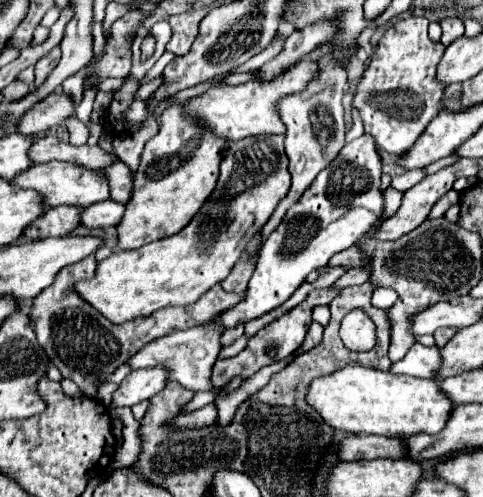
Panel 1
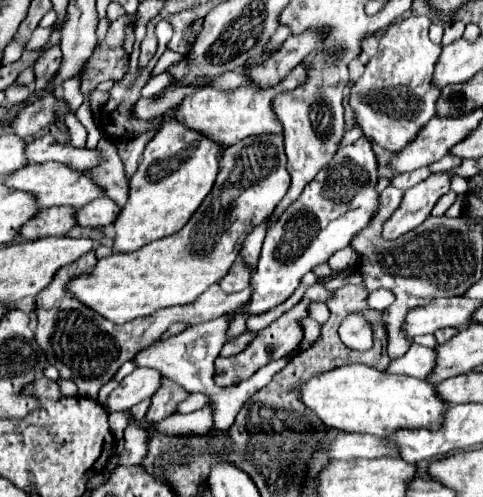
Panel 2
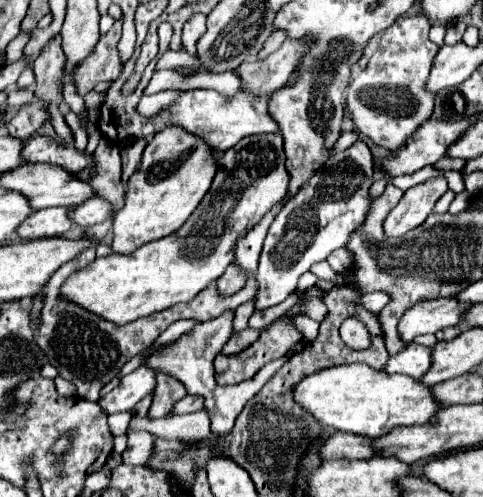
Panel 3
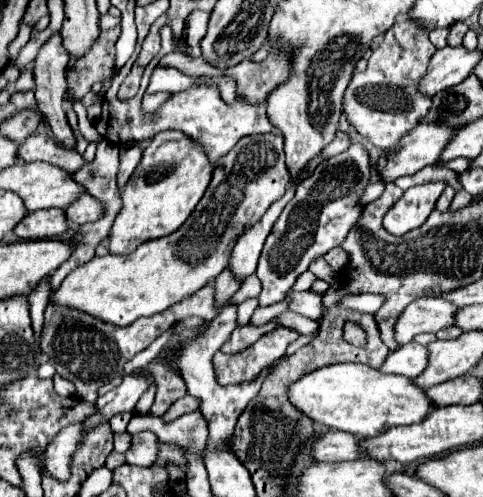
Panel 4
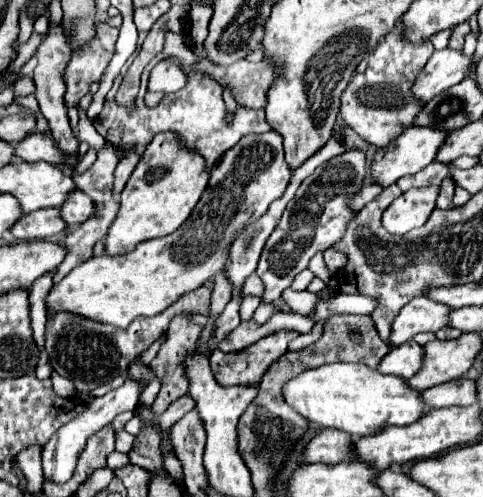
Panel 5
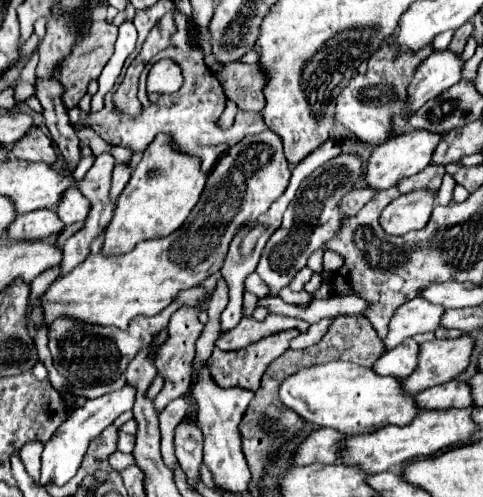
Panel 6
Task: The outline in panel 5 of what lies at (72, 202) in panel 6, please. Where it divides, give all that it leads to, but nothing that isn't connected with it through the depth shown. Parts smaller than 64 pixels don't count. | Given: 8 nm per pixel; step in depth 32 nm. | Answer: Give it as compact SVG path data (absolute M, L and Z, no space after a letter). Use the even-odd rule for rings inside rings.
M76 192L76 196L72 196L72 200L68 200L68 204L60 208L60 212L66 224L84 224L92 216L96 216L96 204L84 192Z

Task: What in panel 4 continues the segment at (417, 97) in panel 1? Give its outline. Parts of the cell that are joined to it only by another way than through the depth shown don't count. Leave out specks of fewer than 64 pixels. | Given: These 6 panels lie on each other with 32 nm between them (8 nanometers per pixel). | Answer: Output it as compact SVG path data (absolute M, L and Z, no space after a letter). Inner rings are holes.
M408 16L396 20L382 36L380 46L372 52L368 68L352 76L344 94L344 114L358 134L378 148L392 150L420 124L432 106L432 98L420 92L420 82L428 72L428 62L434 52L436 46L428 40L428 32L420 22L408 20Z

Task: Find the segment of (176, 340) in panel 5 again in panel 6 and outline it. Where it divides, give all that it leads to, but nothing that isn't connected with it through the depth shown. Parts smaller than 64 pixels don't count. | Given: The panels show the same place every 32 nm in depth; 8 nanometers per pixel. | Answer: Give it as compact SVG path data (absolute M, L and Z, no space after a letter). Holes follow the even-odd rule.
M182 308L180 312L176 312L176 316L172 316L170 324L168 324L168 338L164 344L160 344L160 350L156 354L154 366L158 370L158 374L164 378L164 388L160 390L160 394L154 400L154 408L156 412L162 412L164 406L168 406L168 402L184 396L188 392L190 386L190 360L194 358L194 344L202 332L202 324L198 322L198 308Z

